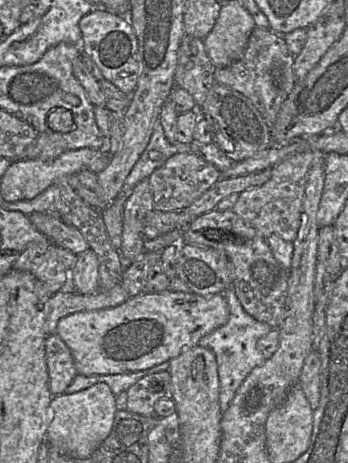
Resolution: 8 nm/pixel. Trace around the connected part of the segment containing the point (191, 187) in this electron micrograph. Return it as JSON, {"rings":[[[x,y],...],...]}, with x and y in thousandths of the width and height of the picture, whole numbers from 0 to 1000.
{"rings":[[[506,330],[425,382],[440,421],[440,454],[497,458],[534,451],[632,384],[626,365],[569,337],[552,330]]]}

